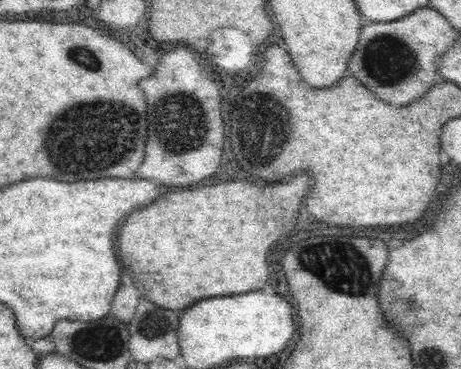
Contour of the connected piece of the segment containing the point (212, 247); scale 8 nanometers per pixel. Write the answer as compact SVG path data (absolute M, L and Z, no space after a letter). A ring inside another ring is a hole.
M299 175L293 177L291 183L275 183L267 187L247 181L223 181L219 185L165 193L125 219L119 235L119 253L123 265L131 275L134 287L141 289L147 300L151 299L159 307L178 312L205 297L257 291L269 279L267 251L295 225L307 187L309 177Z

